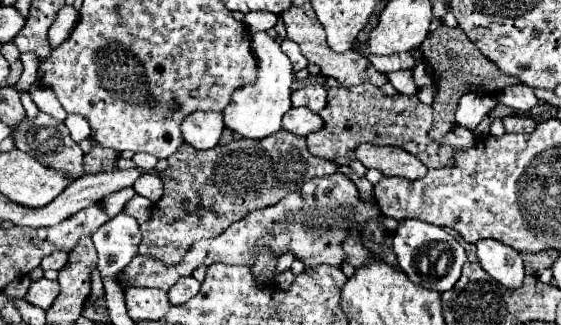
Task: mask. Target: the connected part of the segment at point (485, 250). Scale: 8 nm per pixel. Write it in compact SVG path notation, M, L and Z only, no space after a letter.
M494 239L478 241L476 247L478 247L476 255L478 255L480 267L494 281L504 285L506 289L518 289L522 285L522 279L526 273L524 273L524 263L518 251Z

